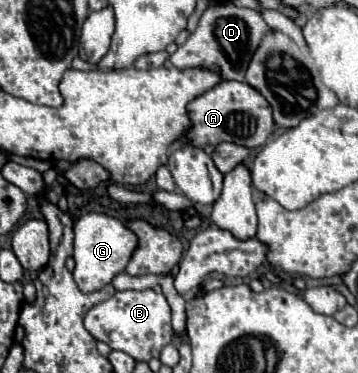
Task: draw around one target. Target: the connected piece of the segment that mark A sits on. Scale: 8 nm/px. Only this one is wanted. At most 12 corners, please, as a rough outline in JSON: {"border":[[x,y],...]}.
{"border":[[223,80],[187,106],[193,146],[261,148],[271,104],[247,82]]}

